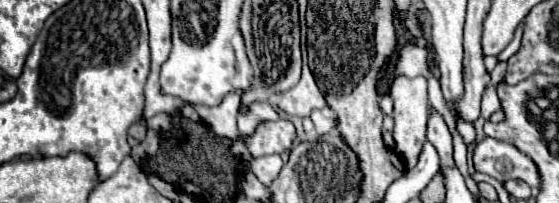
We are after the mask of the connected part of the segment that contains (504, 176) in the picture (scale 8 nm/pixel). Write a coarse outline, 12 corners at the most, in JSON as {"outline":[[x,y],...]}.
{"outline":[[484,137],[474,169],[498,183],[538,187],[538,169],[514,145]]}

